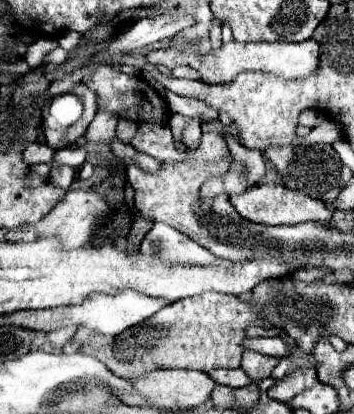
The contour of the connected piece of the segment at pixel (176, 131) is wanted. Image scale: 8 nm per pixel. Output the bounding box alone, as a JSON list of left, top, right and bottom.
[171,115,189,143]

